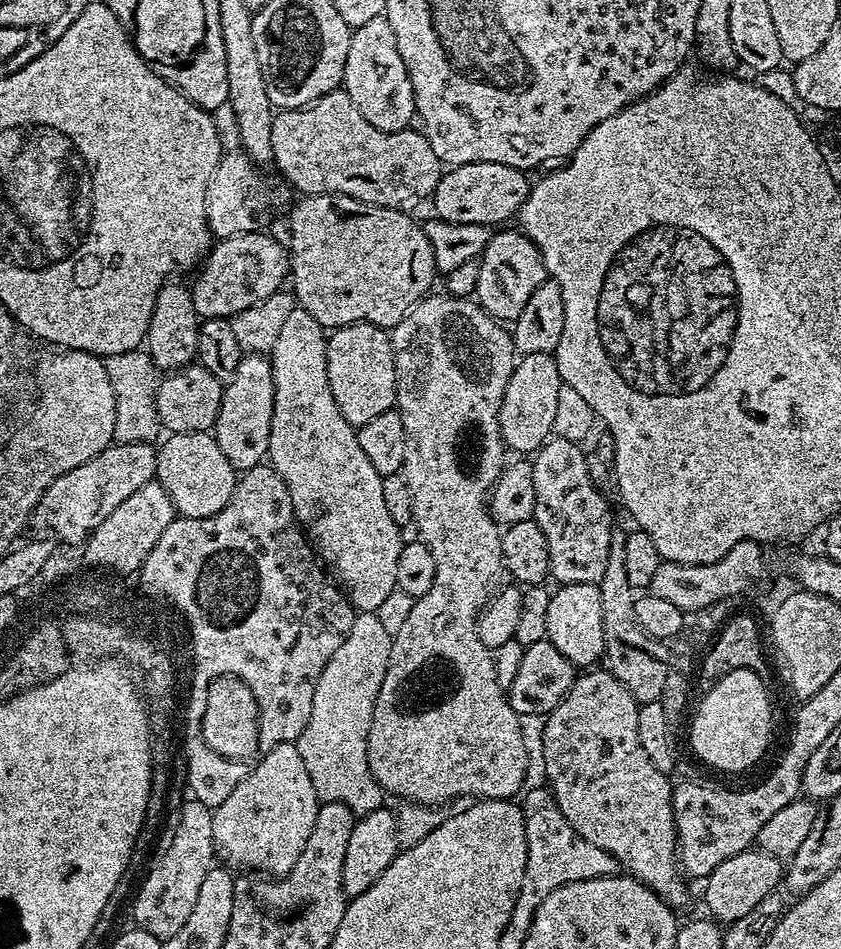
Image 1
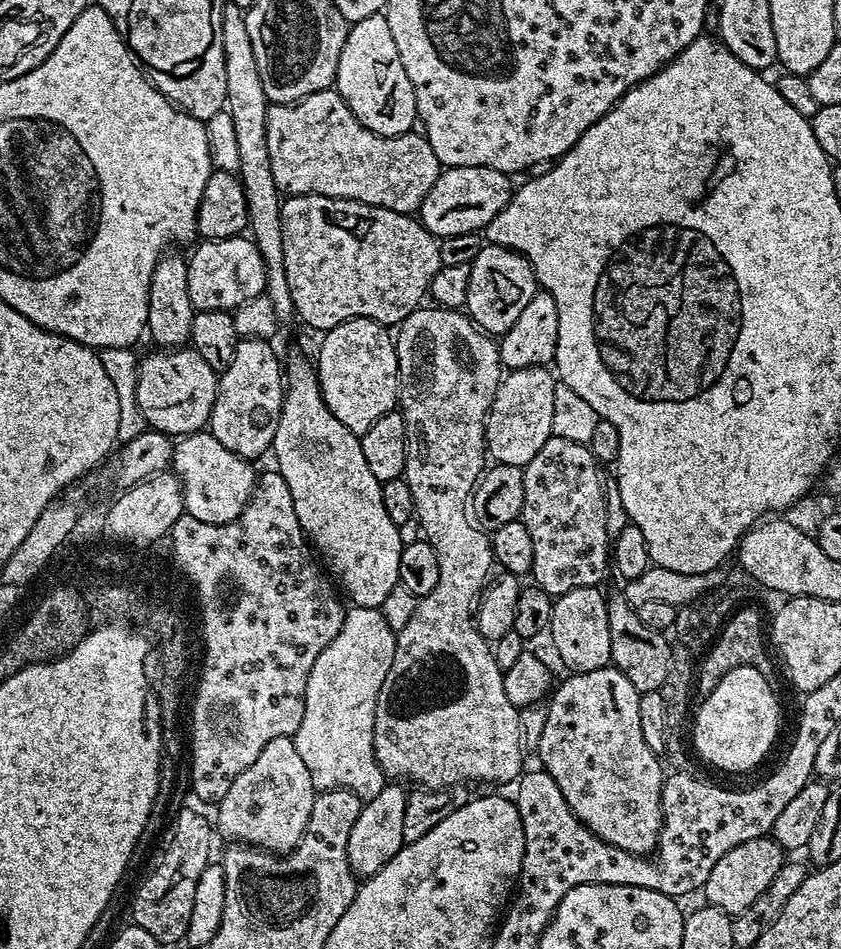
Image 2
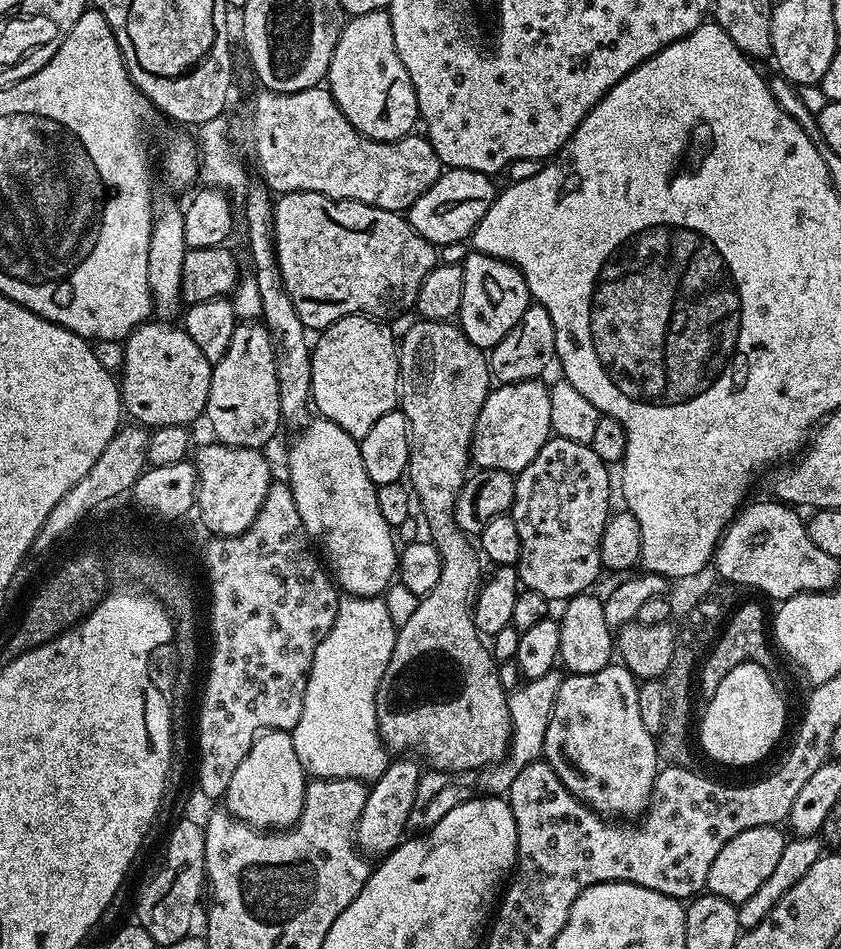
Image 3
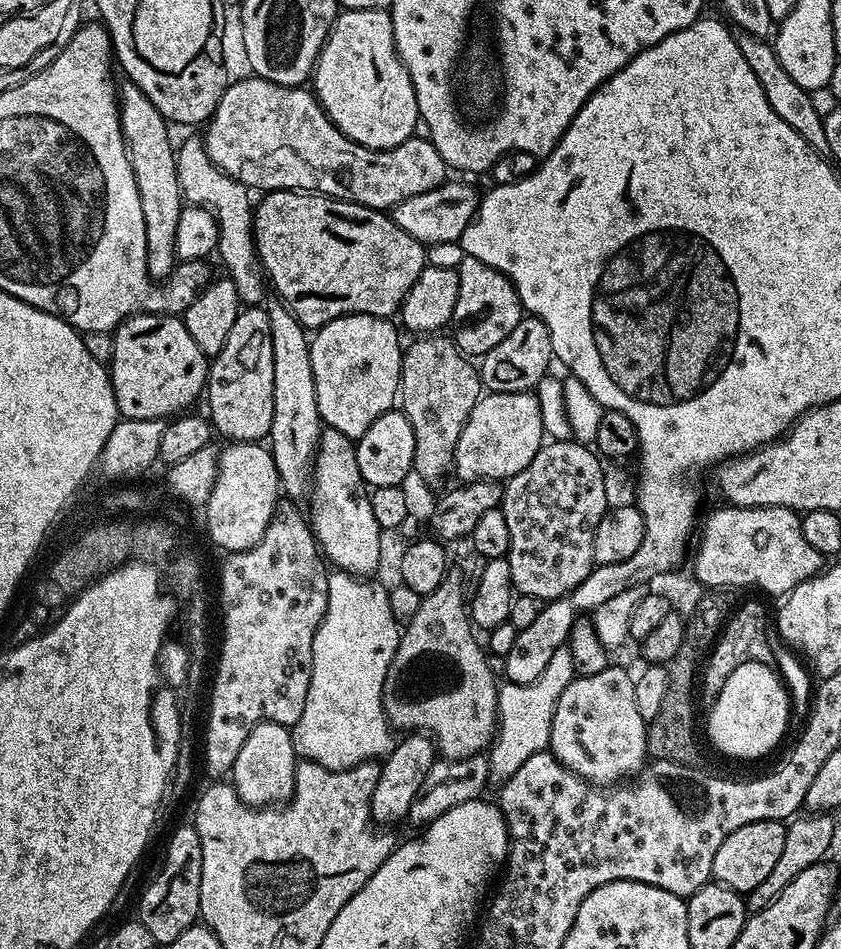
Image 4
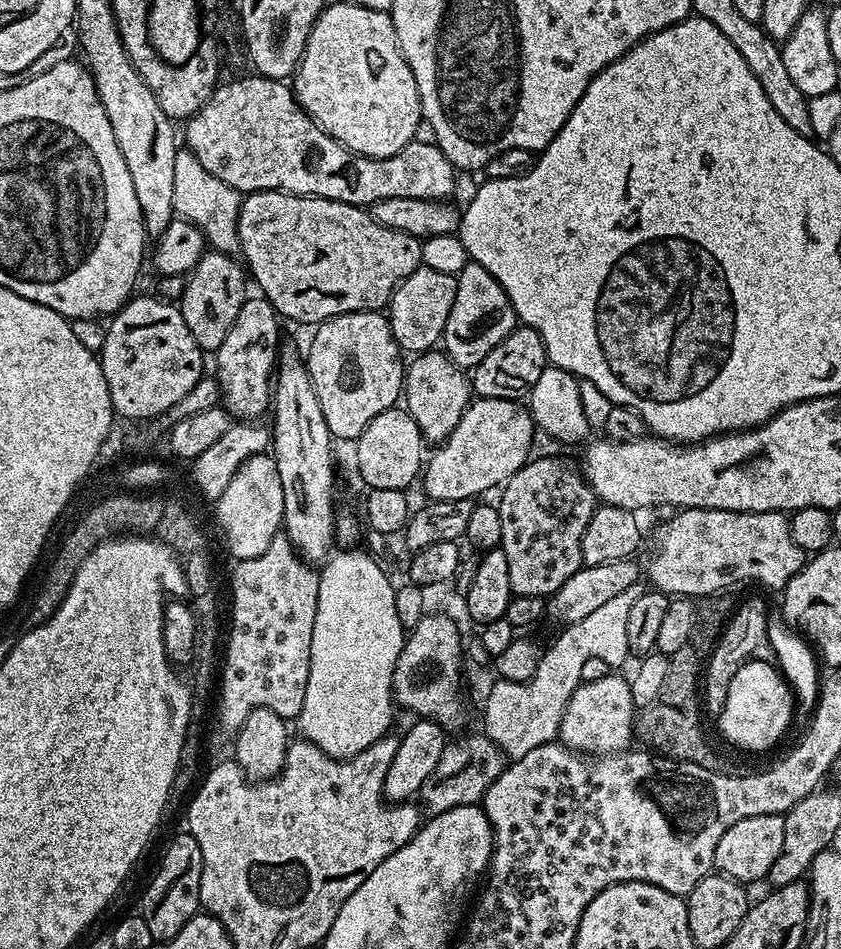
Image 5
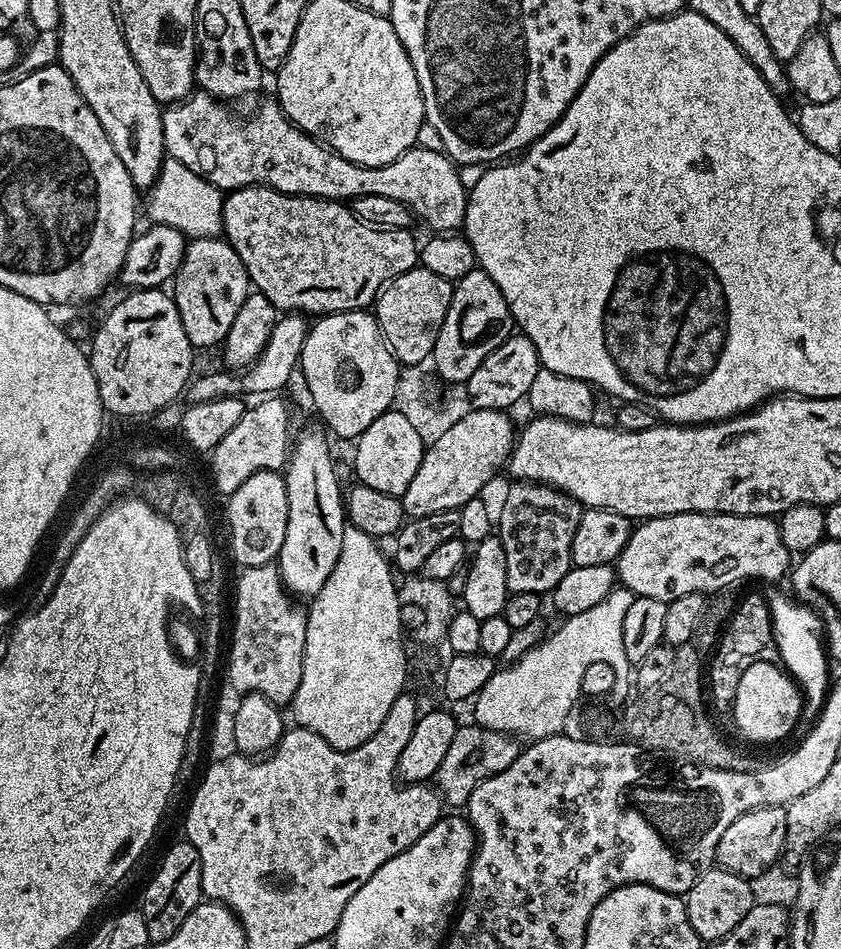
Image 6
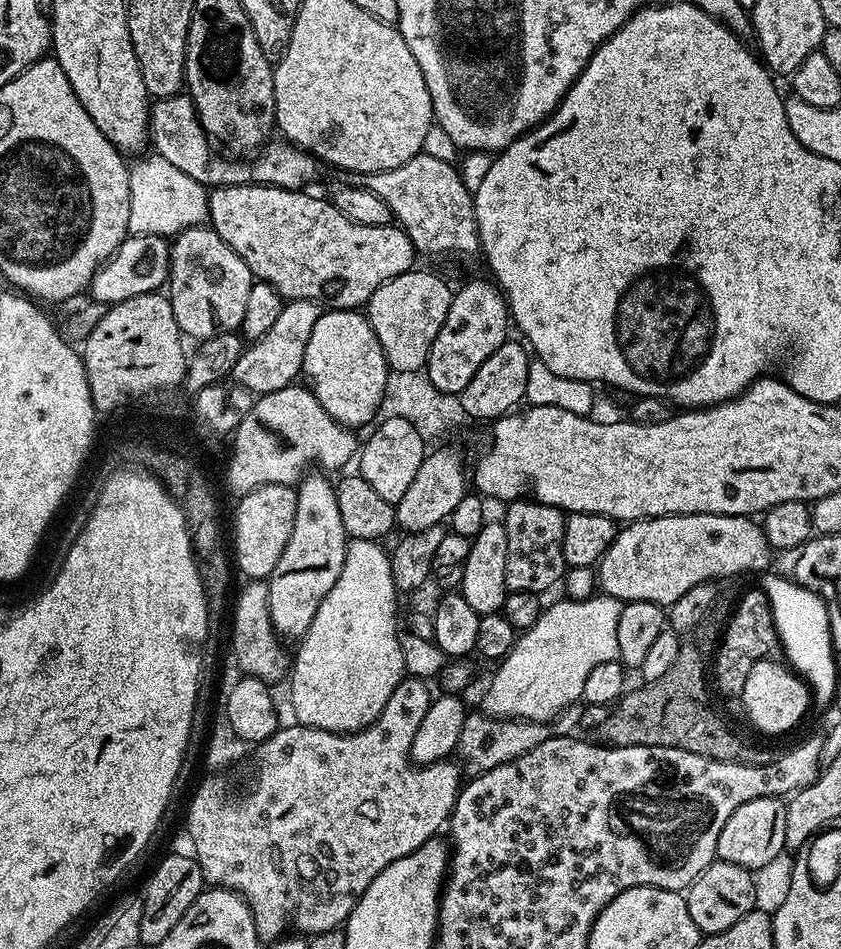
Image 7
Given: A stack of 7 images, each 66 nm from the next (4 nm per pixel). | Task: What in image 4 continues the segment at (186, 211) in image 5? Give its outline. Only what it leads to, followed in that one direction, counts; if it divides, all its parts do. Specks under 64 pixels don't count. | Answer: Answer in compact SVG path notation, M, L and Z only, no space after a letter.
M199 135L192 136L184 145L179 145L176 154L176 173L180 183L180 194L184 197L185 201L197 208L205 208L216 219L216 225L220 231L220 237L216 243L218 257L220 256L221 262L228 267L227 275L234 282L234 286L238 290L241 305L259 305L261 303L260 299L264 296L264 288L266 292L266 277L264 275L264 267L260 265L260 256L256 253L256 242L252 234L254 200L248 197L251 196L249 188L242 182L230 178L230 174L226 174L214 164L210 154L206 154L203 139Z

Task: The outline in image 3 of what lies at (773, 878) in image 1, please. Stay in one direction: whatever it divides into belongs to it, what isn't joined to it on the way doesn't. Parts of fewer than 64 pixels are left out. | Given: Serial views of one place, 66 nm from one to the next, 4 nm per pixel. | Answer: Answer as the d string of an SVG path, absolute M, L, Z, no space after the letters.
M771 824L770 826L754 826L754 830L742 830L742 834L734 834L722 850L718 850L718 858L710 865L707 891L718 898L726 898L729 902L739 905L750 898L750 894L758 894L762 882L770 878L770 873L782 858L782 850L786 843L786 832L783 827Z

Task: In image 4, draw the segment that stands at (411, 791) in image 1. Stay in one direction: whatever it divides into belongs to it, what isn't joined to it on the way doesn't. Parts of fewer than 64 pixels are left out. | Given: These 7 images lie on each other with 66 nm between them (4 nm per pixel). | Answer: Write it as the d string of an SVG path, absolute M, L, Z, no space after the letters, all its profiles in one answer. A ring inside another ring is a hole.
M424 334L402 352L400 369L399 407L406 414L410 426L414 430L414 462L415 475L424 480L440 480L449 475L453 467L452 455L458 446L458 434L462 434L462 426L466 426L466 418L470 418L470 410L479 402L482 385L477 365L465 356L456 346L455 339L444 337L444 334ZM456 574L449 575L442 586L438 586L438 590L421 599L418 614L414 614L414 618L407 621L406 627L401 631L396 653L386 674L384 712L388 715L389 725L396 730L408 728L404 730L419 730L427 734L434 741L437 753L446 760L481 755L492 744L498 727L498 676L496 680L488 665L489 657L481 641L480 644L476 641L475 634L477 635L466 607L466 588L464 592Z

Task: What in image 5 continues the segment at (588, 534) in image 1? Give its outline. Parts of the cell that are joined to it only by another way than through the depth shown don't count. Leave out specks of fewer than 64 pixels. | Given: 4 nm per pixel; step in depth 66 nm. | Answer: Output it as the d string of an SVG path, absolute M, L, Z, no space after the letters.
M556 456L535 457L523 465L508 479L499 493L496 505L502 527L501 548L509 563L510 586L513 595L548 597L562 586L571 574L583 567L581 562L582 536L586 532L598 498L584 479L581 469L564 458Z

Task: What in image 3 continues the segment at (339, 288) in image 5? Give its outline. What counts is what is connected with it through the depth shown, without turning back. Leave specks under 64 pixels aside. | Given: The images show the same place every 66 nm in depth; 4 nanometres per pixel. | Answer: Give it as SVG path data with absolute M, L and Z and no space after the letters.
M286 192L275 201L272 209L272 225L276 235L276 258L282 282L286 286L286 294L290 294L290 302L294 302L294 310L298 310L298 318L302 318L305 329L323 330L334 322L338 322L347 316L371 316L373 318L388 318L384 316L396 316L399 312L411 309L418 298L418 290L426 278L426 274L435 268L438 263L438 248L422 234L410 226L410 222L399 212L382 210L369 204L363 204L357 200L332 200L328 196L323 196L317 192Z

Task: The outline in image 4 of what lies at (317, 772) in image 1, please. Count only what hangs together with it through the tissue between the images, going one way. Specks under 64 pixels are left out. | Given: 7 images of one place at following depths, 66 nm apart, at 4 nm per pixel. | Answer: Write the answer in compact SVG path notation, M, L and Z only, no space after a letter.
M339 570L329 575L326 614L314 634L306 710L302 710L302 718L298 718L298 722L290 728L297 757L313 760L318 762L318 766L326 766L330 770L346 770L359 764L379 761L394 747L394 732L384 712L384 683L402 628L390 610L388 588L374 581Z

